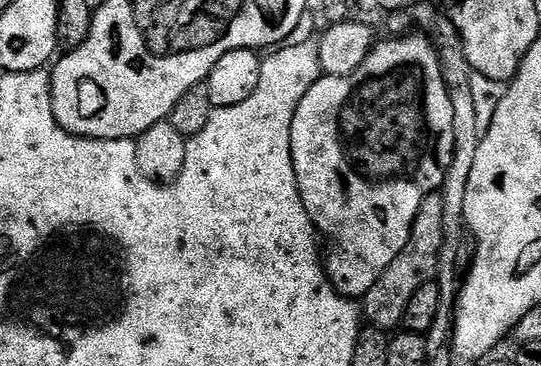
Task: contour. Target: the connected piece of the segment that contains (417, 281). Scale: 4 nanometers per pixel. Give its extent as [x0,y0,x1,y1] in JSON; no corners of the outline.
[363,192,444,331]

